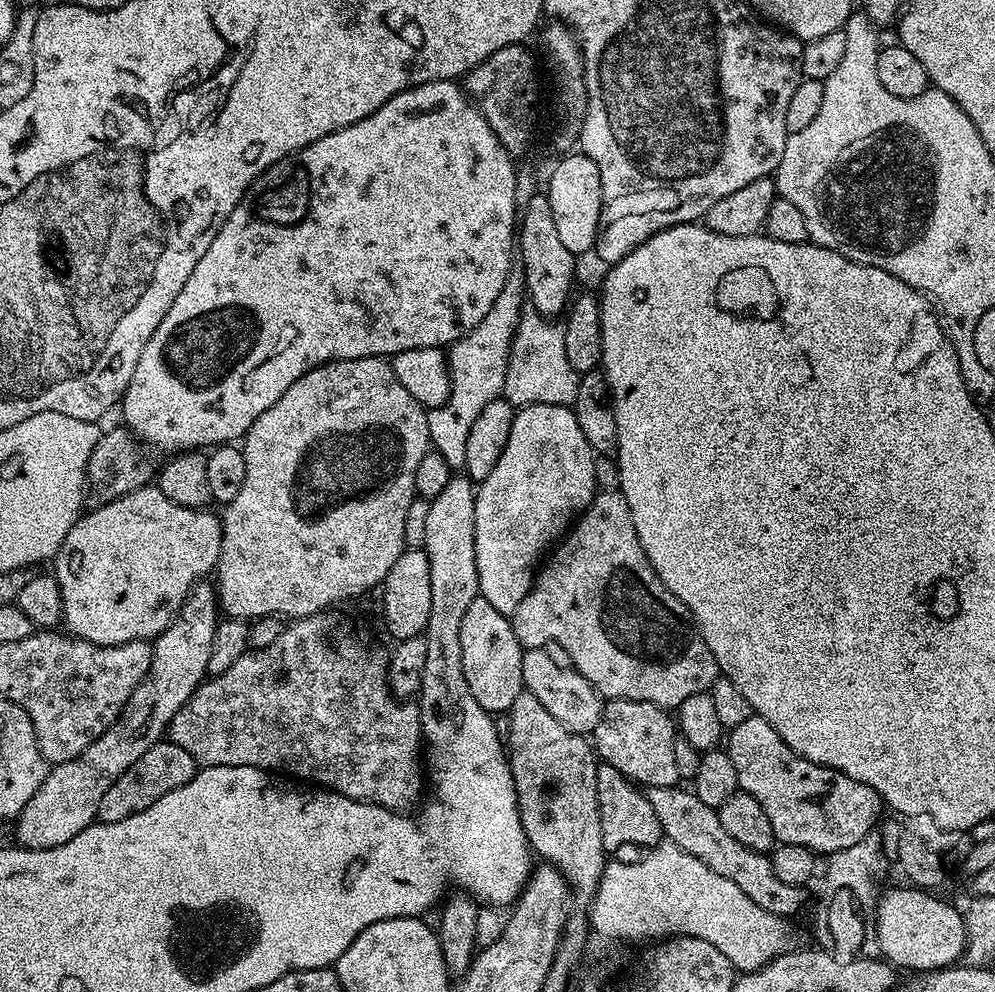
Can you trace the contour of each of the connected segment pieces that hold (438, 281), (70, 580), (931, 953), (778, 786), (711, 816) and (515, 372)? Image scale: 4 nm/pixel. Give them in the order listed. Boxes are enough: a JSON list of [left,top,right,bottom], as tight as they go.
[[122,80,518,454],[54,486,222,646],[874,887,967,974],[726,714,881,854],[643,786,805,918],[503,310,581,406]]

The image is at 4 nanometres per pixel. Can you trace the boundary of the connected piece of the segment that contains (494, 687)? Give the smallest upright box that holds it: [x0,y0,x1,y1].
[460,598,525,714]

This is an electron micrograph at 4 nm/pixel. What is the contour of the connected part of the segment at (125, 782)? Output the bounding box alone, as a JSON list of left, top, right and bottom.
[96,742,197,824]

